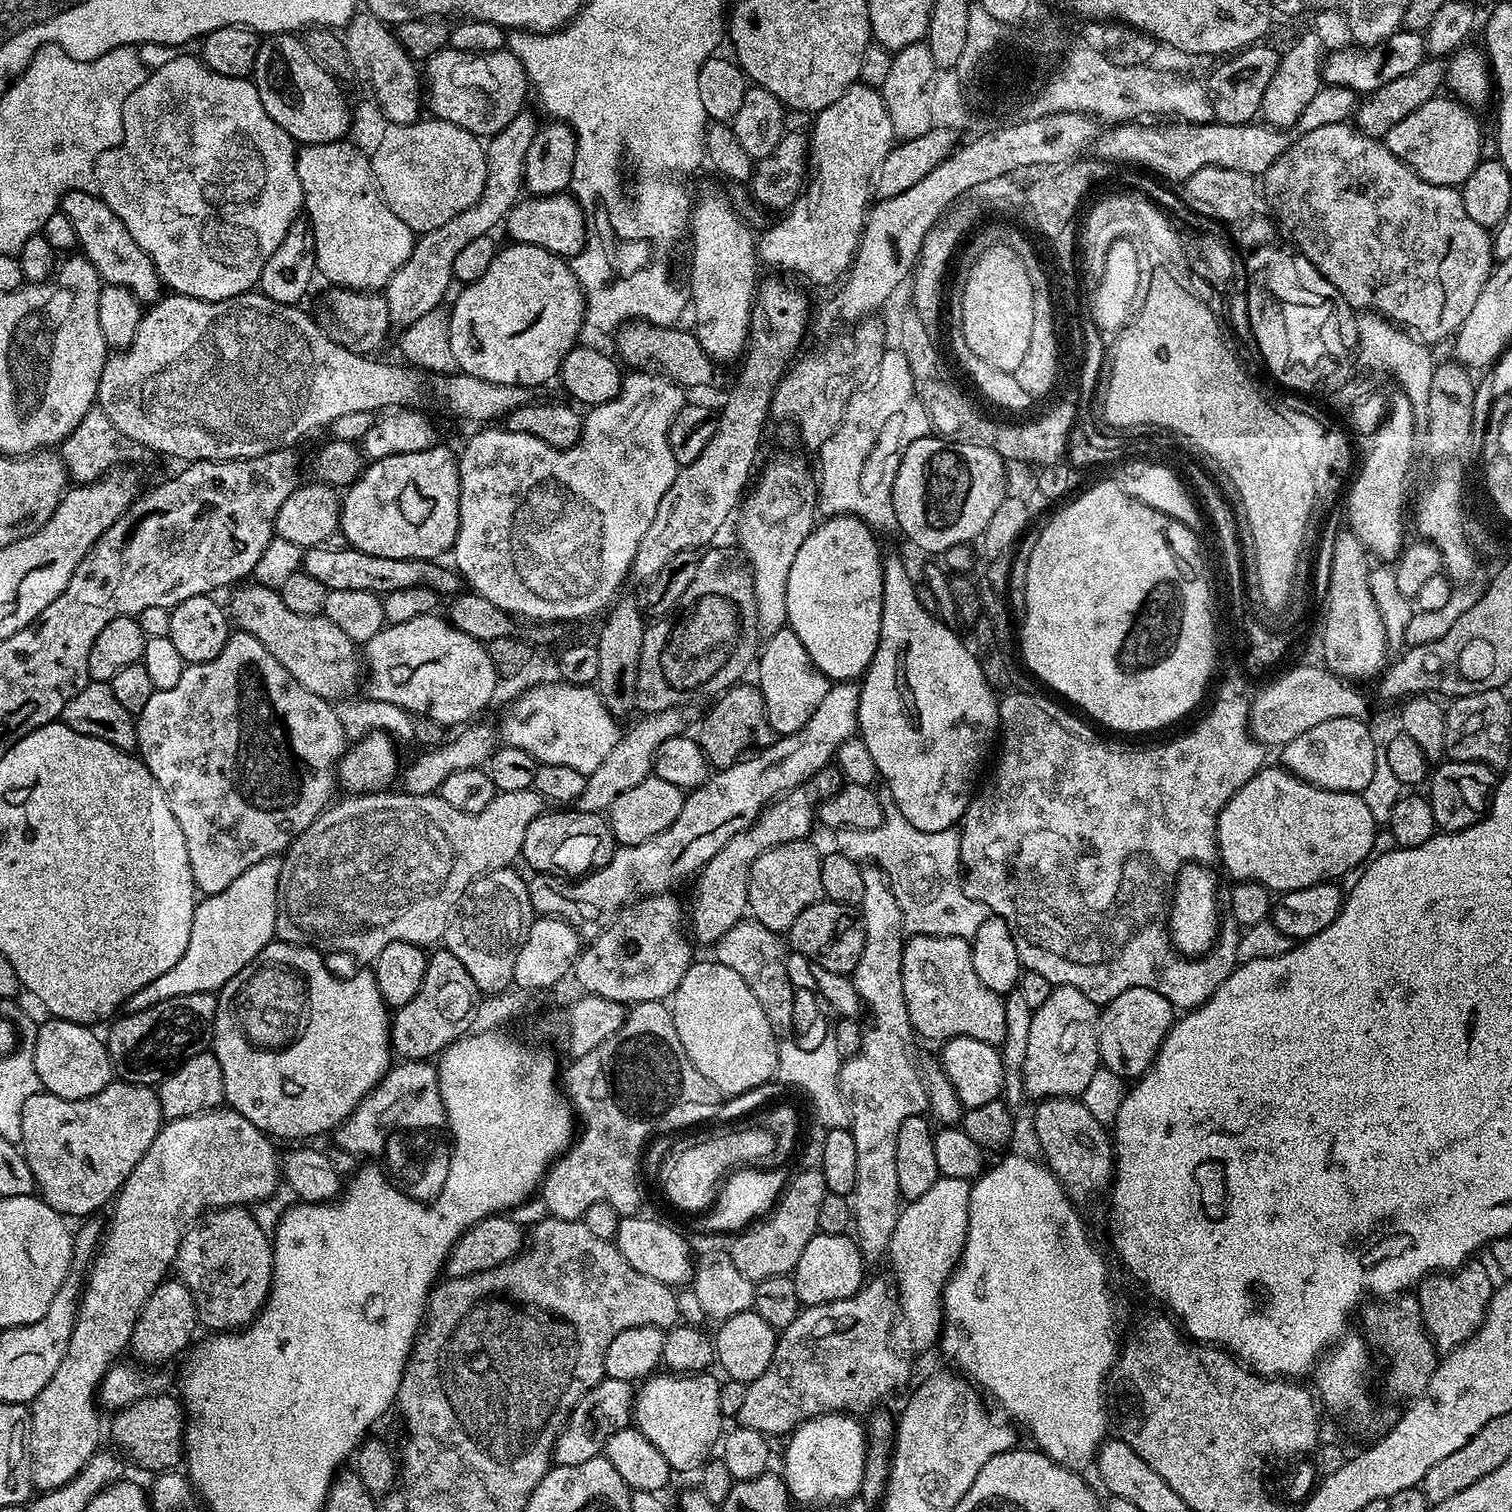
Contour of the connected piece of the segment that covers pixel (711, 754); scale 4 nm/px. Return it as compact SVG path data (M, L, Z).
M737 682L731 688L723 689L700 724L700 748L713 769L728 768L745 754L767 748L774 739L759 687L755 683L744 683Z

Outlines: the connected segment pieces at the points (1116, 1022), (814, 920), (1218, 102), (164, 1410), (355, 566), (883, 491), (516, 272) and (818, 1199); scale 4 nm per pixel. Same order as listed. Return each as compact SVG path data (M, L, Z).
M1131 988L1118 994L1118 998L1103 1005L1100 1012L1100 1026L1096 1033L1101 1065L1125 1081L1135 1081L1152 1067L1173 1023L1173 1006L1162 994L1145 988Z
M827 898L806 906L806 910L794 918L788 927L786 940L791 951L793 948L798 955L805 956L806 961L822 966L822 970L843 976L855 972L866 946L864 923L860 921L859 915L849 905L835 904Z
M1249 46L1229 55L1206 79L1212 115L1221 124L1250 124L1257 119L1266 86L1278 69L1281 53L1264 46Z
M149 1394L140 1400L135 1400L129 1408L119 1409L113 1415L116 1416L112 1420L112 1440L117 1444L115 1447L129 1461L132 1459L138 1467L145 1468L146 1471L152 1472L151 1474L163 1474L175 1469L176 1463L179 1460L181 1463L185 1459L184 1425L186 1413L183 1403L175 1395L172 1396Z
M351 546L309 548L302 556L302 571L310 574L317 582L322 582L329 592L334 590L366 590L377 594L387 594L394 590L430 587L441 597L452 598L461 591L462 580L451 567L443 568L440 562L407 560L406 558L378 558L378 554L366 554Z
M889 347L871 381L848 400L842 422L818 450L818 508L825 517L856 516L869 528L893 527L892 487L900 456L918 438L933 431L932 419L914 390L910 362L899 347Z
M509 243L509 248L501 247L497 251L495 258L486 266L486 274L478 278L472 284L463 285L459 290L460 297L456 300L456 305L451 305L448 317L448 350L456 360L456 368L474 378L482 378L486 382L498 382L499 384L517 384L519 388L539 389L539 384L544 384L547 380L555 381L560 375L560 367L566 358L566 354L572 348L577 347L580 336L580 327L585 327L586 317L584 315L584 292L580 289L580 284L576 280L576 275L572 273L572 265L565 257L556 256L550 250L539 248L533 244Z
M801 1167L799 1171L784 1185L779 1199L767 1215L731 1237L734 1266L738 1266L738 1270L754 1282L795 1272L798 1258L802 1258L802 1250L806 1250L806 1242L818 1235L818 1210L822 1207L822 1198L826 1198L829 1192L826 1178L819 1168Z

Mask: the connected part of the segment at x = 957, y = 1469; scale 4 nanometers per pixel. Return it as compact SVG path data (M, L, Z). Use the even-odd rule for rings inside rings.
M940 1372L937 1376L930 1377L925 1384L917 1386L916 1393L905 1402L904 1409L900 1412L900 1420L898 1416L895 1421L890 1457L890 1463L900 1472L928 1472L932 1479L932 1496L945 1496L951 1508L958 1506L966 1490L974 1486L978 1470L982 1470L982 1466L986 1466L992 1456L1013 1451L1017 1447L1017 1429L1011 1423L1008 1425L1000 1420L992 1420L991 1414L984 1409L984 1404L980 1401L981 1393L963 1375L955 1375Z

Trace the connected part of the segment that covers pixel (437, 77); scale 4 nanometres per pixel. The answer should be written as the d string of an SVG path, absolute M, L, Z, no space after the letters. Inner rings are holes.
M446 46L440 52L433 52L423 65L422 76L426 81L426 104L432 107L433 117L462 126L481 138L497 136L525 107L524 99L530 96L528 72L514 53L507 50L499 52L463 52Z

